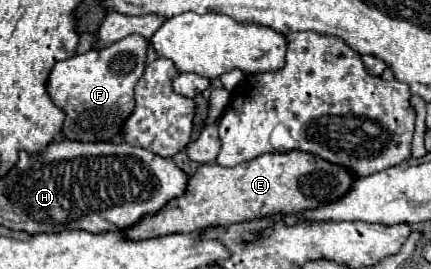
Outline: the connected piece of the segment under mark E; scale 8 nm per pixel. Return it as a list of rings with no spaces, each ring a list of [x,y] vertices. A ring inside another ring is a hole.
[[[298,150],[286,154],[264,154],[234,168],[226,168],[216,162],[202,164],[188,180],[184,196],[172,198],[160,212],[144,216],[132,228],[124,230],[124,238],[148,240],[164,234],[192,232],[210,224],[230,226],[272,214],[288,214],[316,208],[344,196],[352,180],[354,178],[352,174],[348,174],[348,170],[340,170],[340,166],[332,166],[330,162],[312,158],[312,154],[304,154]]]

